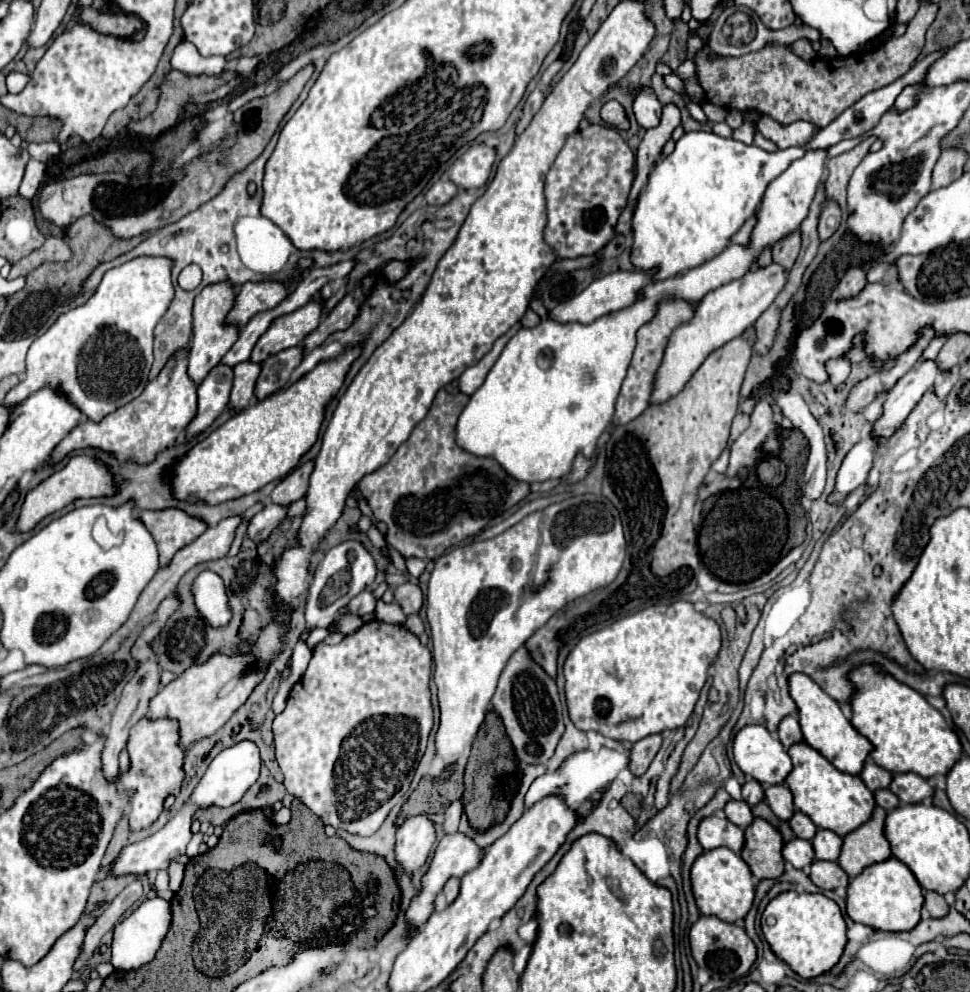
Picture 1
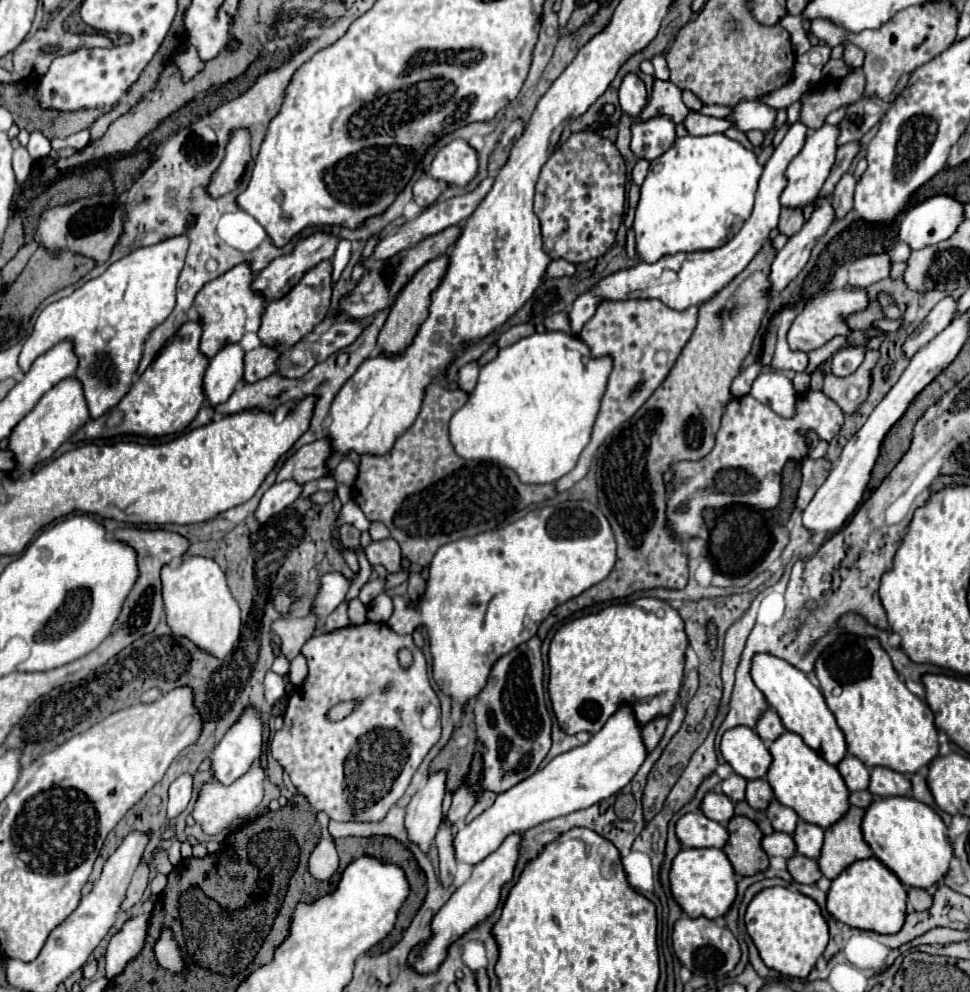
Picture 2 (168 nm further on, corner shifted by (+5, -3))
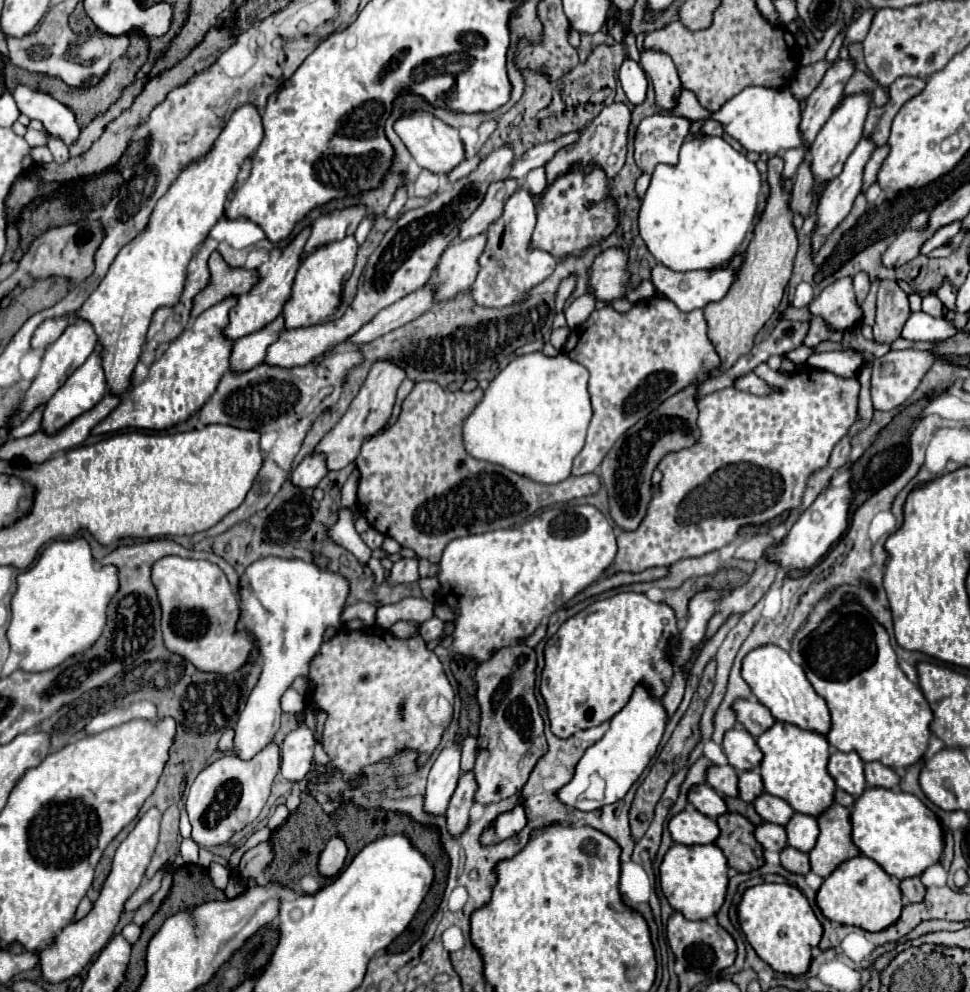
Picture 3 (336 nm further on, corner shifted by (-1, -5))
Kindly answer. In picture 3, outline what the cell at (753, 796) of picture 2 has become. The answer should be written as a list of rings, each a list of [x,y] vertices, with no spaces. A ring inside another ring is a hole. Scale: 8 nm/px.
[[[754,769],[750,773],[748,771],[742,773],[738,789],[740,789],[740,799],[744,799],[746,803],[752,803],[756,797],[760,797],[764,793],[764,783],[760,779],[760,771]]]

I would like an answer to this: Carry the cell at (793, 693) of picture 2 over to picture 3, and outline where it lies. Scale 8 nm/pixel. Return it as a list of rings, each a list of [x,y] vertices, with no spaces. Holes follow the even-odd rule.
[[[764,645],[750,651],[742,663],[742,677],[750,685],[758,701],[770,709],[776,721],[790,723],[806,731],[816,731],[820,735],[828,735],[828,731],[832,729],[828,705],[820,695],[816,695],[814,687],[808,683],[804,669],[796,665],[784,649],[776,645]]]

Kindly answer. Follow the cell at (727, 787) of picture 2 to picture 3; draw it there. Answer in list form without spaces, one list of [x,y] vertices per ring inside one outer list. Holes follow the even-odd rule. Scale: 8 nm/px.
[[[712,765],[708,769],[708,781],[706,783],[724,797],[736,797],[736,775],[738,773],[732,765],[724,765],[724,767]]]

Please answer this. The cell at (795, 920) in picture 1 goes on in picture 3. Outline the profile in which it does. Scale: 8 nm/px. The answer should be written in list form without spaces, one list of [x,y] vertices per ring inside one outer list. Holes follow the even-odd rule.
[[[762,883],[746,889],[738,907],[740,927],[758,953],[774,971],[788,975],[804,975],[810,969],[812,951],[822,941],[822,925],[814,915],[804,893],[794,885]]]

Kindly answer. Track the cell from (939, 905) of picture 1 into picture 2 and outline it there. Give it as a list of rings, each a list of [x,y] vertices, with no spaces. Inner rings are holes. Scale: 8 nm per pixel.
[[[910,889],[908,891],[908,903],[914,911],[922,911],[922,909],[928,909],[930,907],[930,901],[932,901],[932,895],[926,891],[926,889]]]

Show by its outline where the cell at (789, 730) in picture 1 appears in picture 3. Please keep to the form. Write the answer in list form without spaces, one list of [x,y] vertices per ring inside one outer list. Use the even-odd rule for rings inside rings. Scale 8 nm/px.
[[[740,699],[740,701],[736,701],[734,711],[738,715],[738,721],[754,737],[760,737],[764,731],[768,731],[768,727],[772,727],[772,723],[776,723],[776,719],[768,711],[768,707],[764,707],[756,699]]]

